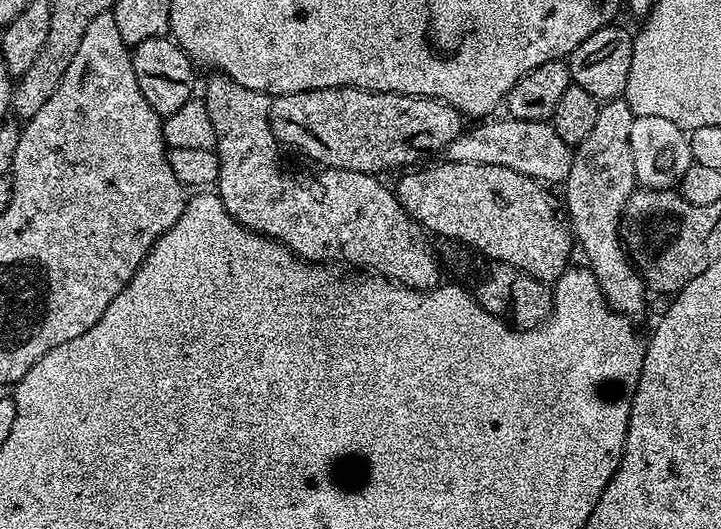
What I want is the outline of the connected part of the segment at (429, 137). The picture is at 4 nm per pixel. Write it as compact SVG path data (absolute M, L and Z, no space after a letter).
M345 87L319 88L275 97L270 106L268 121L281 145L289 144L300 152L309 152L317 160L317 165L373 174L383 173L383 168L404 170L431 152L440 154L462 131L459 110L435 96L403 96L397 92L367 92L364 88Z

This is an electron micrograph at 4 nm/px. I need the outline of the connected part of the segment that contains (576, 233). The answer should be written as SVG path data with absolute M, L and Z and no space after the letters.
M627 100L603 101L590 134L575 145L569 174L562 181L564 200L568 203L566 220L575 243L584 247L587 267L592 269L604 301L613 312L621 314L642 311L646 293L644 277L632 263L620 238L620 217L630 194L638 187L630 148L633 117Z

